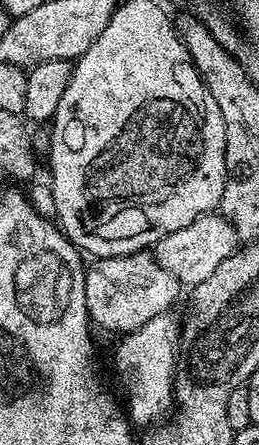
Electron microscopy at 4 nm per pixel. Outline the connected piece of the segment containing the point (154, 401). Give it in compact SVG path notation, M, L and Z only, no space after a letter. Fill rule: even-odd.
M172 312L159 314L142 328L127 331L121 337L124 339L116 346L116 374L124 385L125 396L128 397L126 413L133 427L151 427L173 409L178 347L182 333L181 319L176 319L174 315Z

